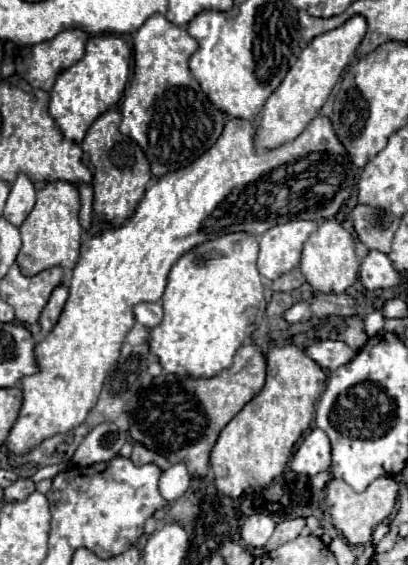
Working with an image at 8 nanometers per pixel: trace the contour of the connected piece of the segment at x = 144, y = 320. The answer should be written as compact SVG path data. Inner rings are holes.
M138 303L134 305L134 315L144 327L156 327L162 321L162 303Z

